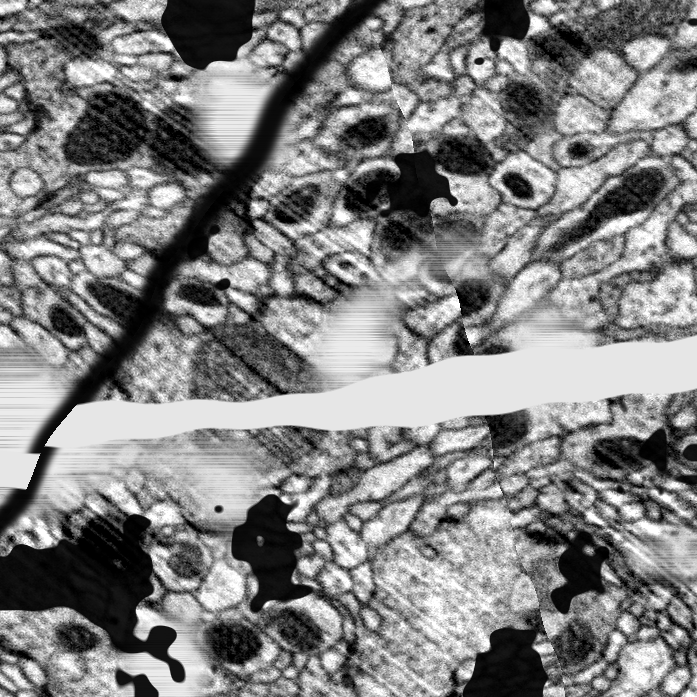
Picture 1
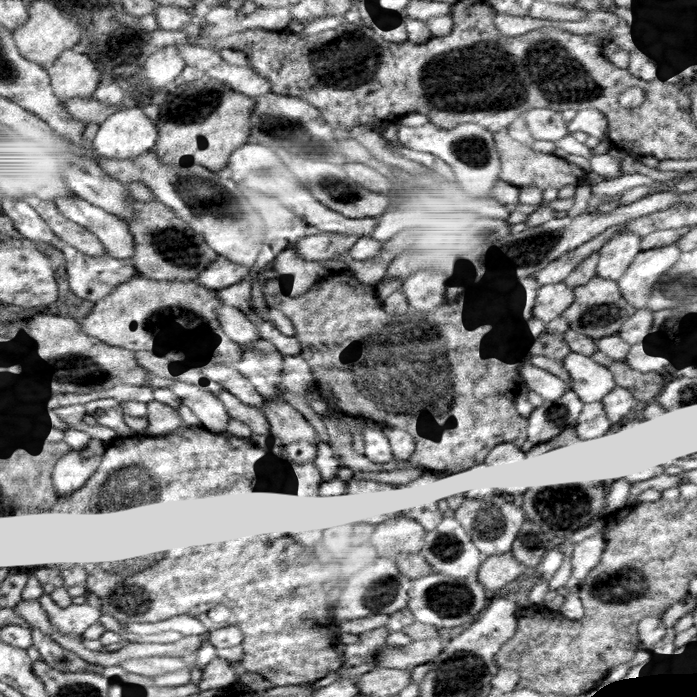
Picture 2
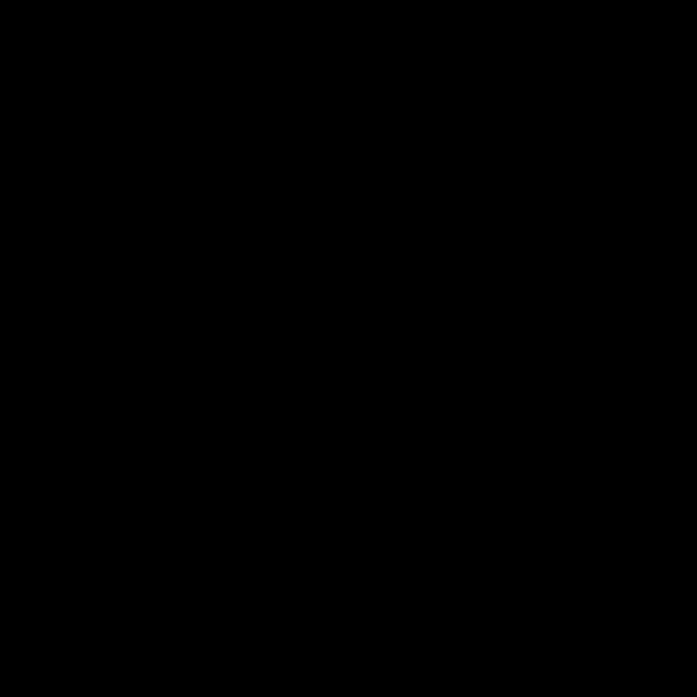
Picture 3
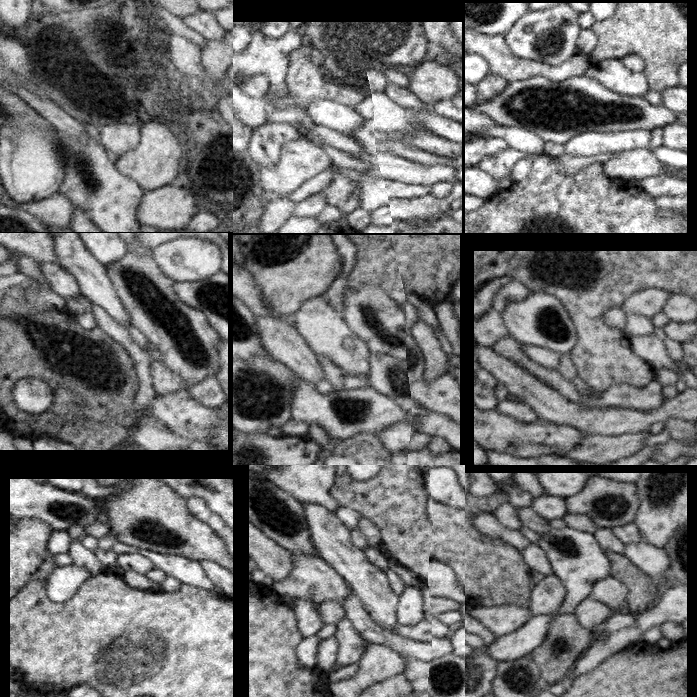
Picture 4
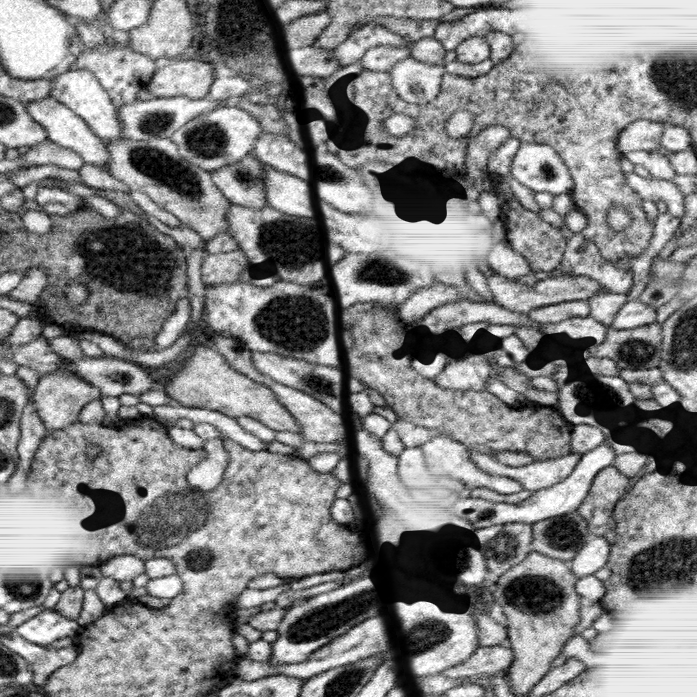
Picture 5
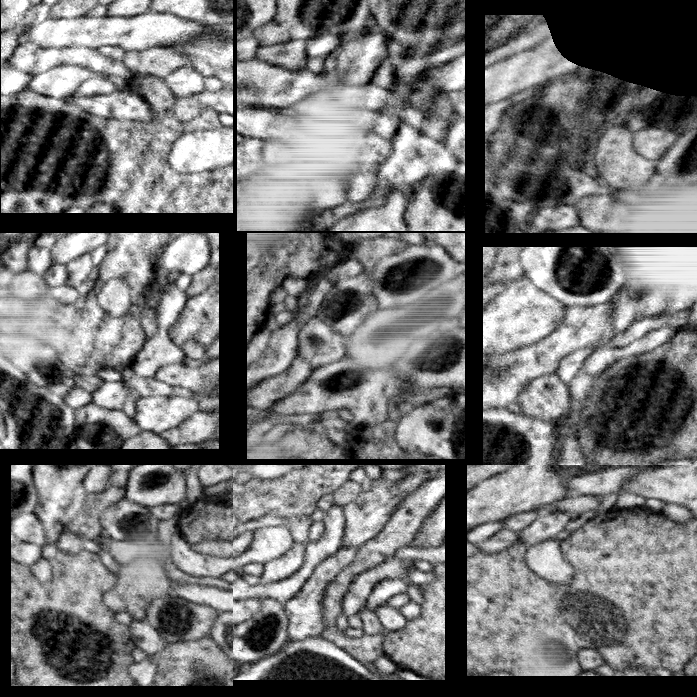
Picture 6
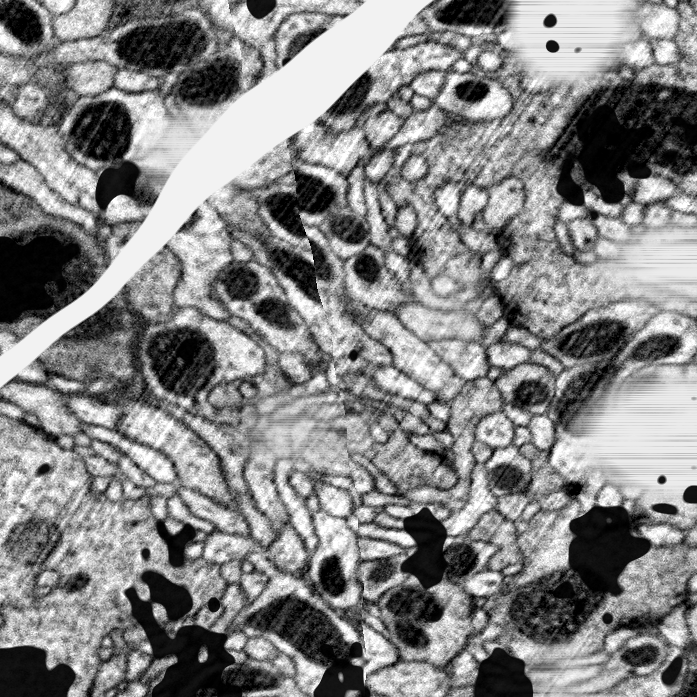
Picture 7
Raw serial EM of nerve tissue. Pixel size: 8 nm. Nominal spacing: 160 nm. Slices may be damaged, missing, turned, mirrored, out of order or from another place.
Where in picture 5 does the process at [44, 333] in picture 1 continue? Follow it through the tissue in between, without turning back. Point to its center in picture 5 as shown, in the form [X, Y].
[696, 342]

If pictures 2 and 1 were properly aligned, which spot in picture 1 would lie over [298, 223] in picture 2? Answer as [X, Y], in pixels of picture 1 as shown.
[340, 241]

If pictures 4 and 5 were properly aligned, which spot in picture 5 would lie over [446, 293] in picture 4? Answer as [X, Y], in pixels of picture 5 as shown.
[450, 162]

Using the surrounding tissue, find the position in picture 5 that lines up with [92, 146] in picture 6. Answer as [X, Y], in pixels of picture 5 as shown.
[659, 72]

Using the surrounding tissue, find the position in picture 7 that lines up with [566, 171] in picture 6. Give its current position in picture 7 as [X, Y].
[126, 33]

